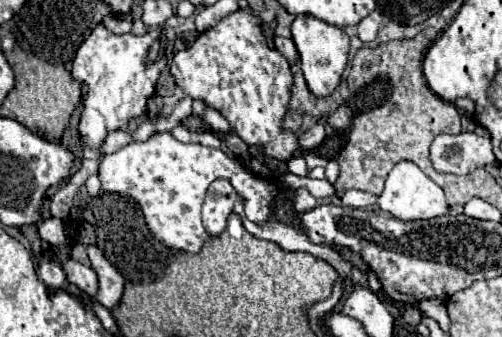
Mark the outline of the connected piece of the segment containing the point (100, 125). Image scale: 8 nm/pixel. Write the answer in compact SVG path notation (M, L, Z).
M99 24L79 46L71 74L73 78L87 84L87 98L83 102L79 132L91 148L99 150L109 132L125 126L131 118L145 114L147 100L155 94L155 82L175 52L175 38L177 34L169 26L151 28L145 32L145 36L115 36Z

